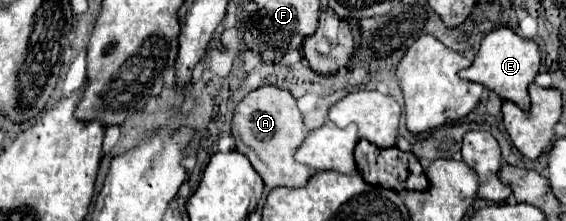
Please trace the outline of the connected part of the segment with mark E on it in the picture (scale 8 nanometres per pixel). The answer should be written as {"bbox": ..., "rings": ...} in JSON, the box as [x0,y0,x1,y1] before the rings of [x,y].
{"bbox":[458,26,540,108],"rings":[[[502,26],[502,28],[496,28],[496,30],[488,32],[482,38],[480,50],[476,52],[476,58],[474,58],[472,66],[466,68],[466,70],[460,70],[458,76],[490,88],[502,100],[512,100],[520,108],[528,108],[530,106],[528,86],[534,82],[534,76],[538,74],[538,68],[540,68],[538,44],[534,40],[524,40],[514,30]]]}

